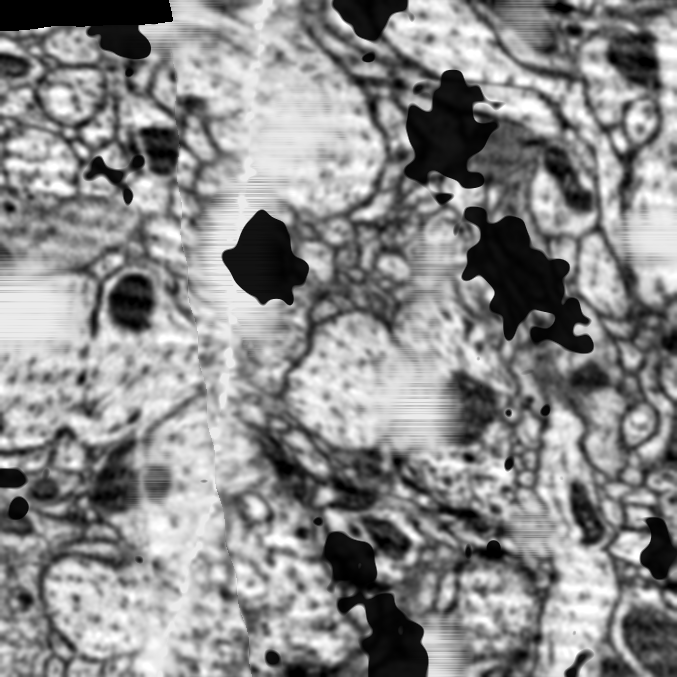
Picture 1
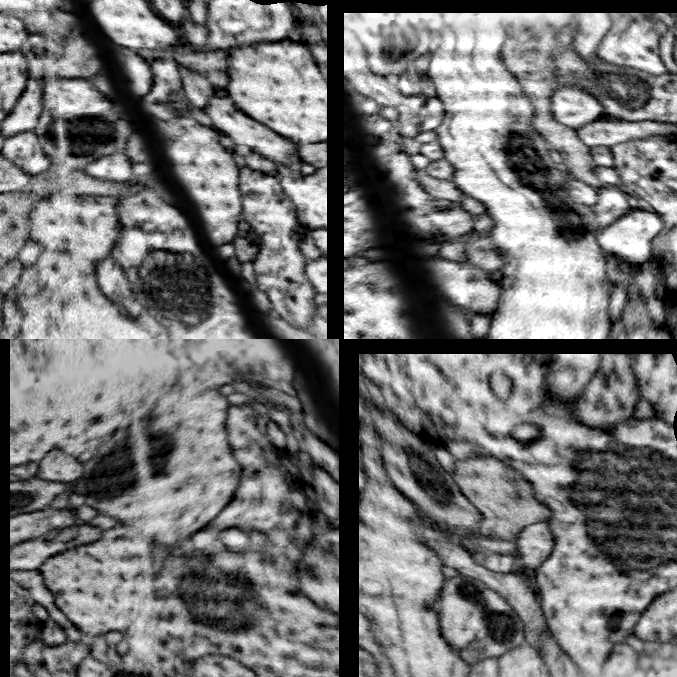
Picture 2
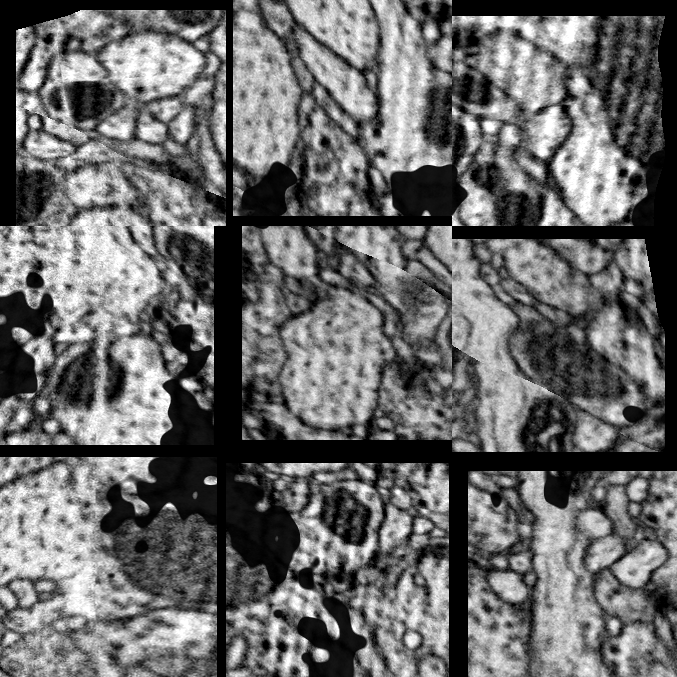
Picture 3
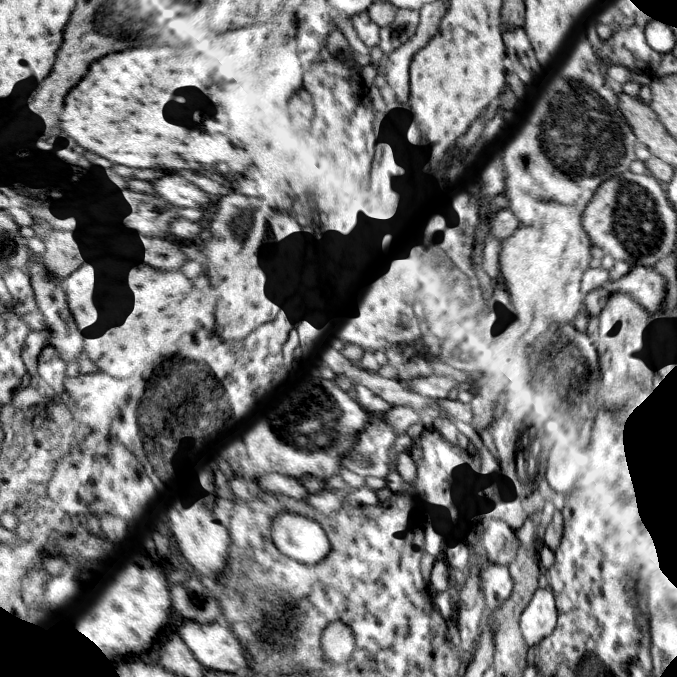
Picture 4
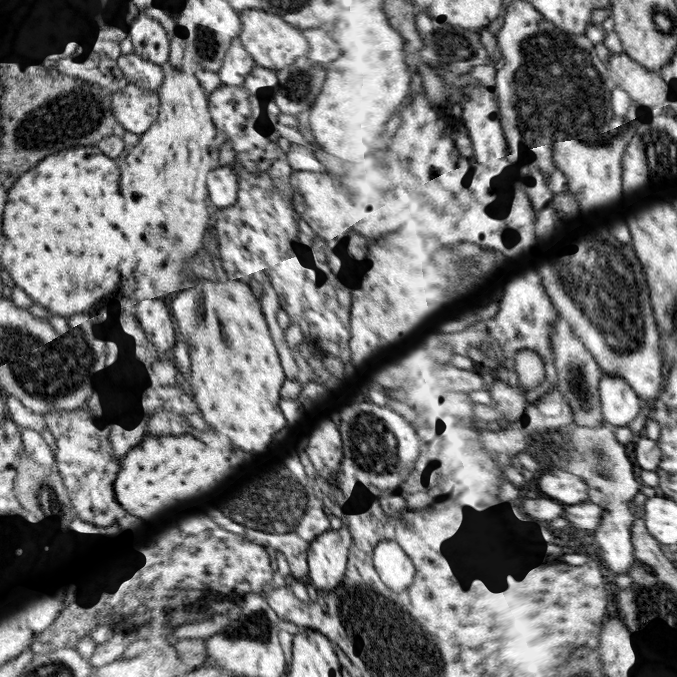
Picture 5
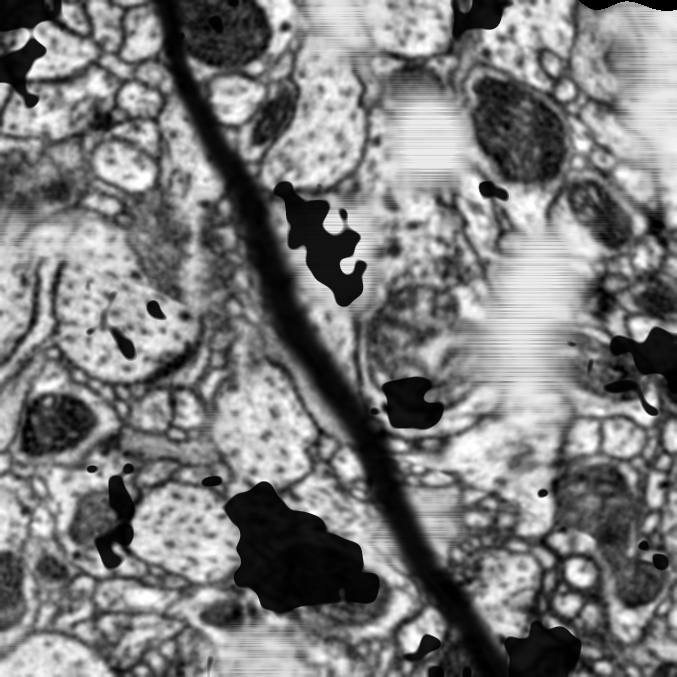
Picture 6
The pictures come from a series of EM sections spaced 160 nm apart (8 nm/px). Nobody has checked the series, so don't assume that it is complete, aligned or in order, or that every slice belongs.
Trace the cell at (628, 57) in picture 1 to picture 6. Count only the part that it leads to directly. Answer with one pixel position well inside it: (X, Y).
(609, 59)

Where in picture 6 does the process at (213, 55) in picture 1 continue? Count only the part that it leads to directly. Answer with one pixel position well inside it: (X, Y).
(239, 101)

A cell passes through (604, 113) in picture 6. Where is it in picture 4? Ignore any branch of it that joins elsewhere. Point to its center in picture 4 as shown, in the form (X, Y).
(665, 148)

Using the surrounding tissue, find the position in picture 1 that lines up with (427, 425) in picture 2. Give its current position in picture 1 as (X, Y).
(554, 1)

